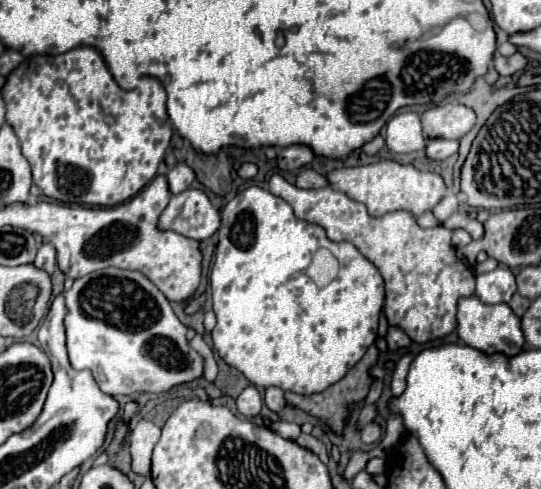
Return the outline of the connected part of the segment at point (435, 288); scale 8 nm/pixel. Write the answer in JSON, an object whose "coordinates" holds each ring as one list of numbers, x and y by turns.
{"coordinates":[[274,173,268,181,268,191,280,199,284,199,286,203,292,205,294,215,298,215,298,219,308,221,308,223,316,223,320,227,324,227,326,235,330,241,348,241,352,245,356,245,356,249,376,265,376,269,380,271,384,285,386,285,386,319,390,325,398,325,402,327,408,337,416,343,428,343,428,341,436,341,442,339,444,335,448,335,450,331,456,329,456,303,460,297,468,297,474,295,474,269,466,263,462,263,458,257,454,257,454,249,450,243,452,237,452,229,446,227,432,227,432,229,422,229,418,227,414,215,410,215,408,211,392,211,386,213,382,217,370,217,366,213,366,207,358,201,352,201,350,197,346,197,342,191,334,191,330,185,320,189,298,189,296,185,290,185,282,175]]}

